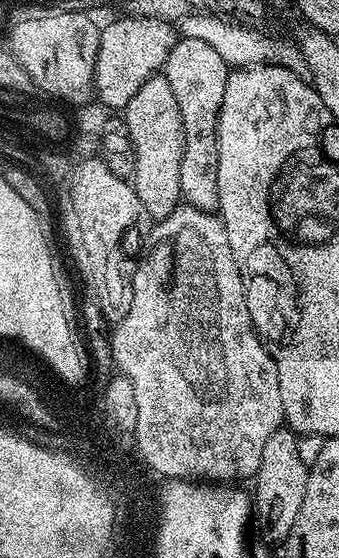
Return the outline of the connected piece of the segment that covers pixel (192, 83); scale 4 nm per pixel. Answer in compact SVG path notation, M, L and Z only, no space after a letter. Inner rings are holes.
M182 36L171 47L171 55L167 55L163 70L183 119L183 163L179 163L181 199L184 204L208 213L218 212L217 120L230 72L231 67L215 47L203 43L203 39L187 36Z

